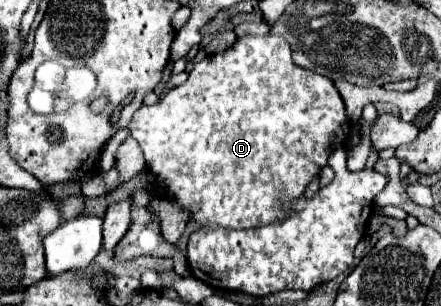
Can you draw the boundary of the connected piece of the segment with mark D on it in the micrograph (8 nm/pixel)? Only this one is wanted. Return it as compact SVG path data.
M268 34L264 38L258 36L244 36L236 38L234 46L230 46L224 52L210 54L202 62L198 62L192 72L188 74L188 80L182 86L172 88L160 102L154 106L142 106L126 126L130 136L140 144L144 156L146 156L146 170L156 176L156 180L164 186L166 196L174 202L178 202L186 212L190 214L190 220L196 220L200 228L258 228L266 224L276 224L284 220L296 200L304 194L308 182L320 174L320 170L328 164L330 154L334 152L334 140L338 134L340 138L346 138L350 132L350 122L344 110L344 102L334 86L334 82L326 76L314 74L310 70L304 70L292 62L290 56L290 44L282 36Z

